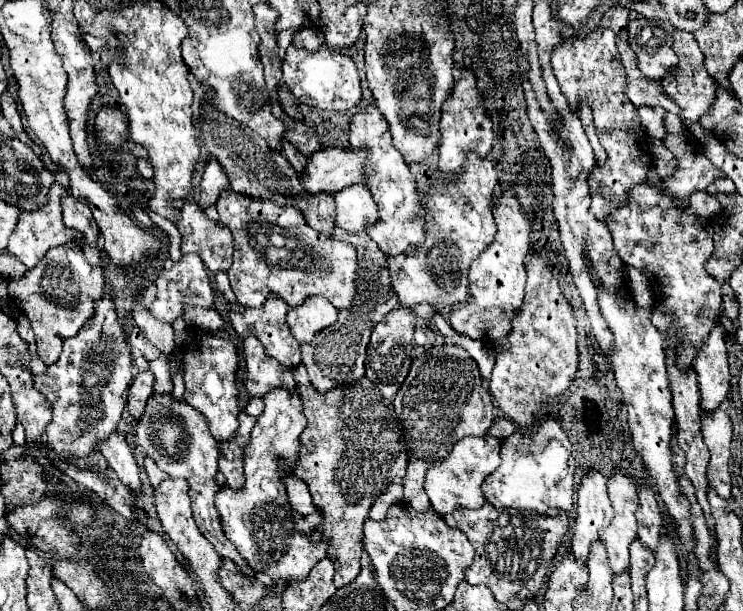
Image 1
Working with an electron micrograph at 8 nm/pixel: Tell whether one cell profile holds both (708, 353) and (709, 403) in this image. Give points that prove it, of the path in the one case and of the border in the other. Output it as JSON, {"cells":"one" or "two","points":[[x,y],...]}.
{"cells":"one","points":[[717,377]]}

